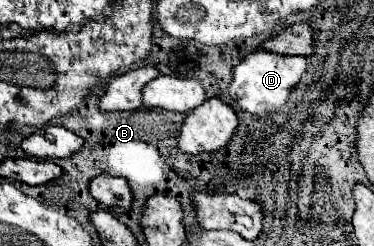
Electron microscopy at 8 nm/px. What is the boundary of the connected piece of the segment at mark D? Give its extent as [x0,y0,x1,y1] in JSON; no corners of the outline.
[230,52,310,104]

